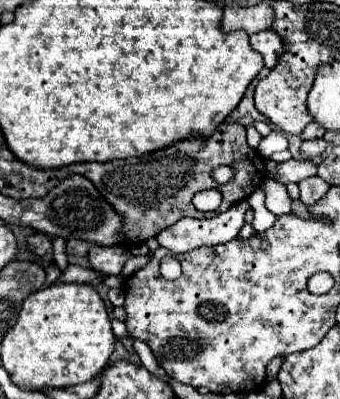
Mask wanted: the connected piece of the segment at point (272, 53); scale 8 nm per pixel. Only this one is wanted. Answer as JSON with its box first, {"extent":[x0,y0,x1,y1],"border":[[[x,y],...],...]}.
{"extent":[250,29,284,67],"border":[[[266,29],[266,31],[260,31],[258,35],[250,35],[250,45],[264,55],[264,61],[266,61],[266,67],[274,67],[282,49],[284,49],[284,43],[282,43],[282,37],[278,37],[278,33],[274,29]]]}

